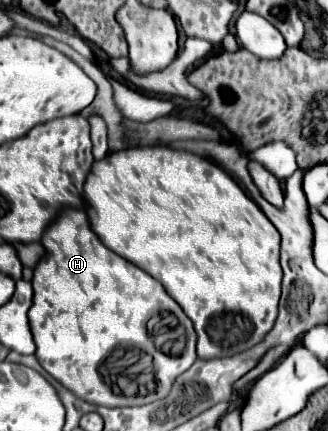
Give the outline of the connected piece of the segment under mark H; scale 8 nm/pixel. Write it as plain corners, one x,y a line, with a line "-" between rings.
60,210
60,218
56,218
56,222
52,222
52,226
48,226
48,230
44,230
44,238
40,240
44,246
44,256
38,262
38,266
34,268
34,300
32,300
32,308
28,312
30,318
30,328
34,334
34,342
36,342
36,358
42,364
42,368
54,376
64,388
68,388
70,392
74,392
78,398
98,404
98,406
108,406
108,408
116,408
116,406
142,406
154,400
164,398
174,380
184,374
194,362
196,362
196,332
192,328
192,322
188,320
188,316
182,312
182,308
168,296
168,292
162,288
162,284
158,280
154,280
150,274
146,274
144,270
140,270
136,264
128,262
126,258
118,256
116,252
112,252
110,248
106,248
100,238
94,234
94,230
90,228
90,220
86,216
86,210

